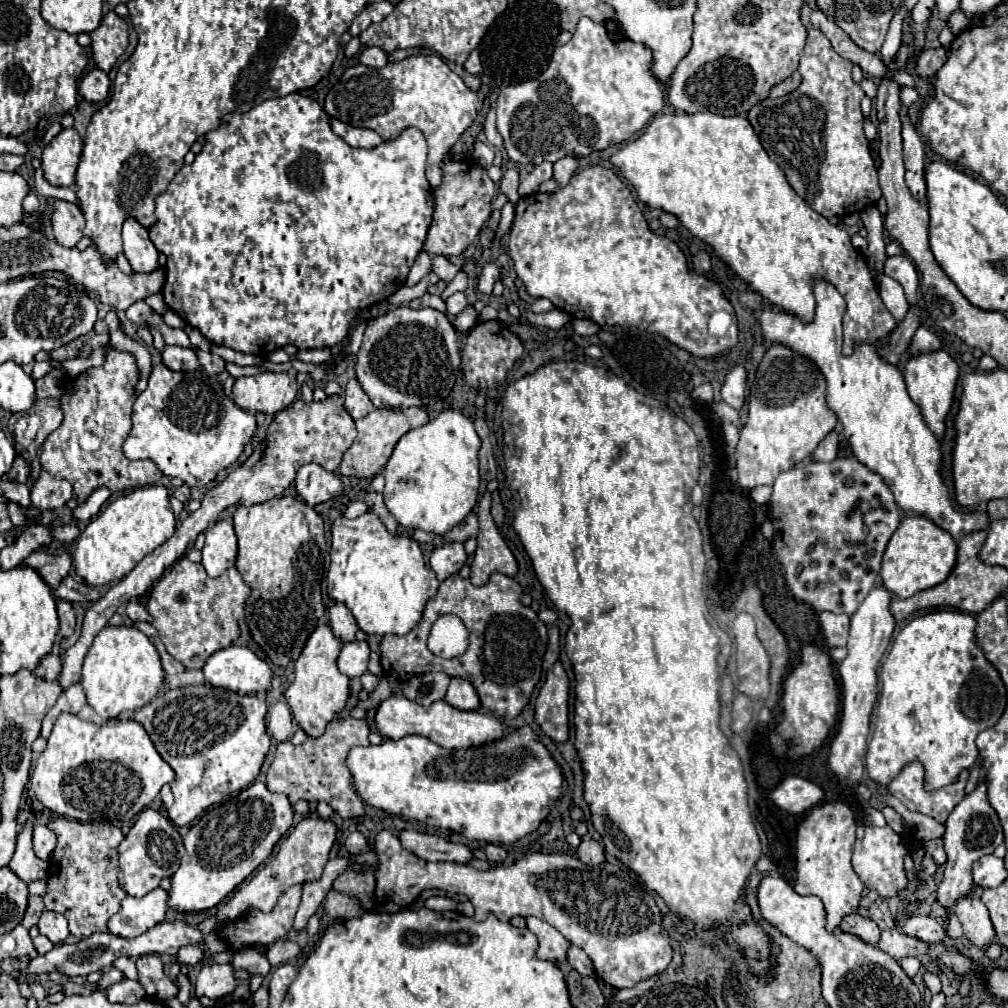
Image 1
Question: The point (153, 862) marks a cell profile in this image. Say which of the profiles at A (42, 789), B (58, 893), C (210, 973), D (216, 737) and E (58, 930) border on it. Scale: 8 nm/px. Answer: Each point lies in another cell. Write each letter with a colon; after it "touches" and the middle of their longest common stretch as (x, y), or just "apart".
A: touches (137, 815)
B: touches (118, 868)
C: apart
D: touches (170, 820)
E: apart

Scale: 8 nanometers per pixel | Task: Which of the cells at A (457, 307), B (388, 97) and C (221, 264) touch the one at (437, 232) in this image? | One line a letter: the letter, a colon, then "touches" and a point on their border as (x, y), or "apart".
A: apart
B: touches (441, 177)
C: touches (431, 219)

